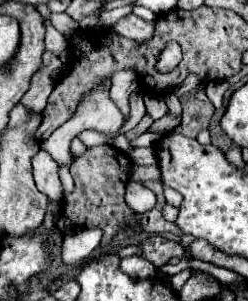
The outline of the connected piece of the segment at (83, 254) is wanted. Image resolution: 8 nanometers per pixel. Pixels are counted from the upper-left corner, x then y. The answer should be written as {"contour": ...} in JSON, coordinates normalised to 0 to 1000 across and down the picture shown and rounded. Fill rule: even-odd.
{"contour":[[[355,757],[355,764],[315,764],[298,777],[266,777],[250,837],[242,837],[250,870],[266,884],[298,884],[298,877],[347,864],[363,850],[363,837],[395,817],[403,791],[411,791],[403,757]]]}

